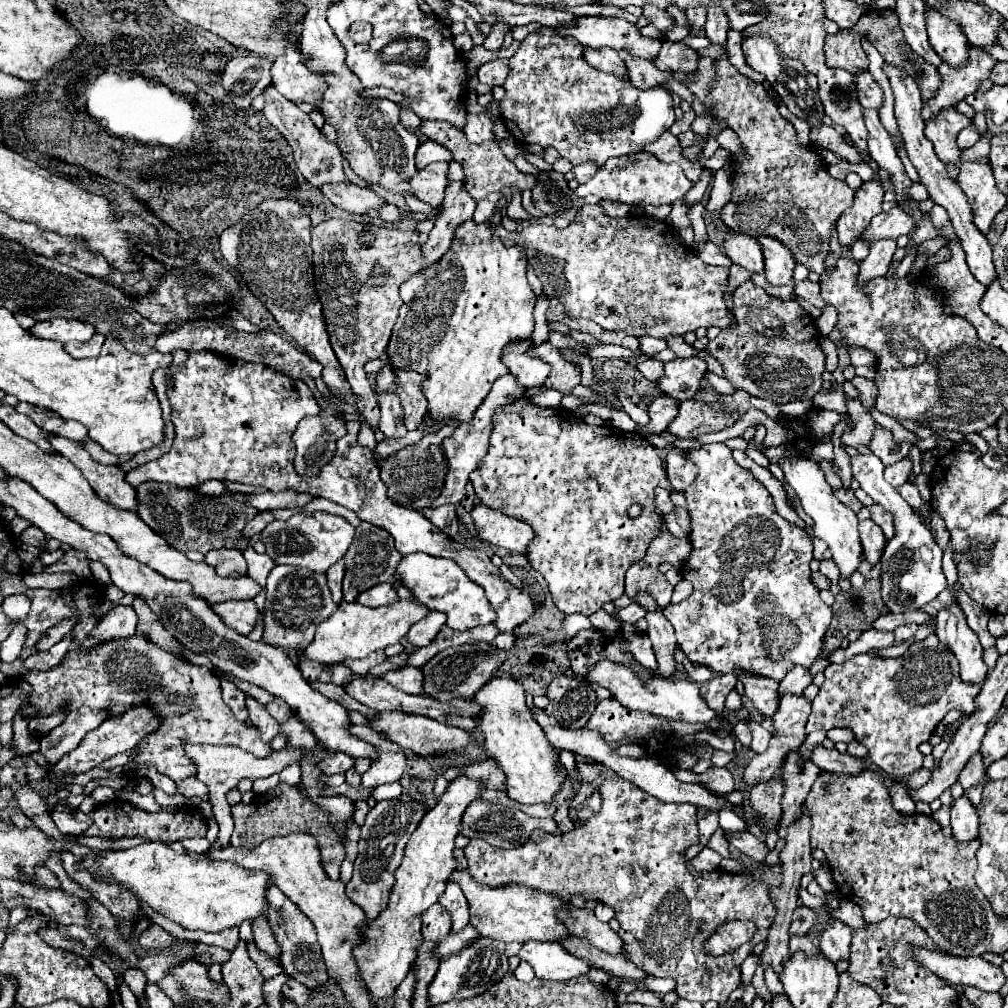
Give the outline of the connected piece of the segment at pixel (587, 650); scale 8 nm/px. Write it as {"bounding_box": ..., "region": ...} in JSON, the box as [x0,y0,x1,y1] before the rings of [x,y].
{"bounding_box":[568,627,654,681],"region":[[[596,627],[582,629],[568,641],[568,659],[576,677],[586,677],[594,665],[604,659],[630,667],[640,681],[648,681],[654,675],[652,669],[642,667],[634,655],[626,651],[626,639],[620,633],[612,635]]]}

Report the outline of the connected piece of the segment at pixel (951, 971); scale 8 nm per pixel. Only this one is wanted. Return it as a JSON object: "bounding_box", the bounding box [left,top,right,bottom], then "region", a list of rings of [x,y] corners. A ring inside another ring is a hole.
{"bounding_box":[912,947,1006,991],"region":[[[912,947],[912,957],[920,967],[930,969],[950,985],[972,985],[982,991],[998,991],[1006,981],[1002,969],[982,957],[954,957],[924,947]]]}

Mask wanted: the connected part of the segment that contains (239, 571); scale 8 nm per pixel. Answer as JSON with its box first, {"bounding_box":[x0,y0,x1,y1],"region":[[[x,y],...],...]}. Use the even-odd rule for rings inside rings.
{"bounding_box":[204,549,246,577],"region":[[[218,549],[206,553],[204,559],[208,565],[214,565],[218,573],[240,577],[246,573],[246,561],[238,549]]]}

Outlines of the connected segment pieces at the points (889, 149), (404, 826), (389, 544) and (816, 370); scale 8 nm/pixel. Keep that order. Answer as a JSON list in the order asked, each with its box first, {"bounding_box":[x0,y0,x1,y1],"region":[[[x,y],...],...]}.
[{"bounding_box":[864,109,910,203],"region":[[[864,109],[864,123],[870,133],[870,137],[868,137],[870,157],[878,163],[878,167],[886,169],[892,175],[892,183],[896,187],[896,201],[900,203],[900,201],[908,199],[906,189],[910,187],[910,179],[902,167],[902,161],[896,153],[896,147],[894,147],[890,135],[886,133],[886,129],[882,127],[882,123],[878,119],[878,113]]]},{"bounding_box":[346,795,428,921],"region":[[[400,795],[392,801],[378,801],[366,815],[366,821],[362,825],[360,841],[358,841],[358,857],[354,861],[354,875],[346,885],[346,895],[364,909],[368,915],[368,921],[376,919],[388,903],[390,889],[394,885],[394,871],[398,869],[404,847],[410,839],[410,835],[416,831],[418,823],[422,821],[428,807],[410,795]]]},{"bounding_box":[344,523,402,603],"region":[[[360,523],[356,527],[354,533],[354,541],[348,549],[348,553],[344,555],[344,565],[346,565],[346,575],[344,575],[344,601],[354,603],[356,597],[360,593],[364,593],[366,589],[378,585],[378,583],[386,583],[392,579],[394,575],[394,567],[398,567],[398,563],[402,561],[402,555],[398,555],[392,535],[388,535],[386,529],[370,525],[370,523]]]},{"bounding_box":[708,281,826,403],"region":[[[744,281],[736,287],[732,311],[738,319],[738,329],[732,333],[722,331],[708,343],[708,351],[720,361],[724,377],[730,379],[734,387],[776,403],[812,399],[822,391],[826,355],[818,345],[820,331],[808,311],[796,301],[770,297],[752,281]]]}]

